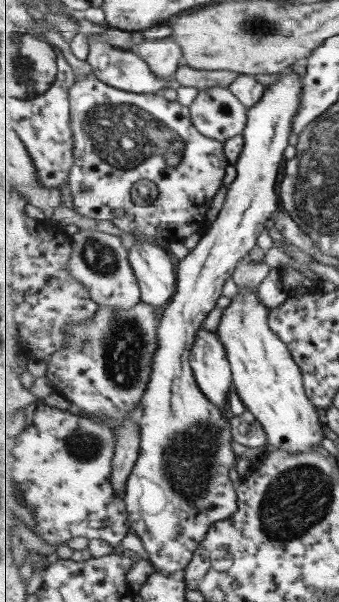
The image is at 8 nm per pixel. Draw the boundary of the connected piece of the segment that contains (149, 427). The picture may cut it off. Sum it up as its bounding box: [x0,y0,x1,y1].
[125,67,304,574]

